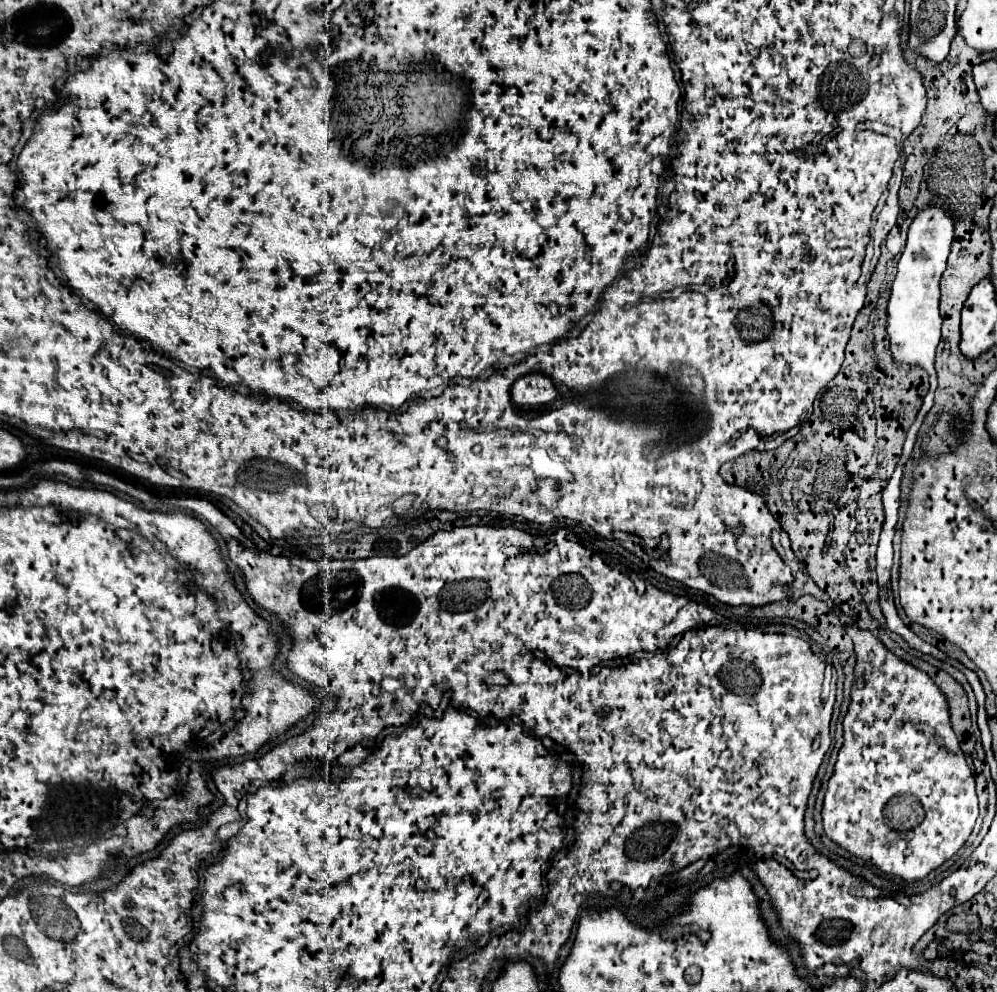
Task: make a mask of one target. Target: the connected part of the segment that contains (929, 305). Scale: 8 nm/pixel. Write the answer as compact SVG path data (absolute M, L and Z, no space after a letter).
M926 207L922 209L916 219L910 225L908 231L908 241L904 247L904 253L898 263L898 273L892 283L892 295L888 301L888 335L890 335L890 349L894 355L894 361L898 363L908 363L908 365L920 365L928 371L930 375L930 393L928 393L928 407L930 407L930 397L936 391L936 369L934 369L934 353L940 343L940 325L942 317L938 311L938 299L940 299L940 277L946 269L946 259L950 255L950 245L954 239L954 221L952 217L942 209L942 207Z

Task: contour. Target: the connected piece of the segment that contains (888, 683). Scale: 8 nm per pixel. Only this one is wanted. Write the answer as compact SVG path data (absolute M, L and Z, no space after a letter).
M846 627L856 651L852 703L844 717L844 745L822 807L826 835L842 849L872 861L880 871L914 881L948 861L970 837L978 817L972 769L952 731L948 703L938 685L920 669L890 653L870 631Z

